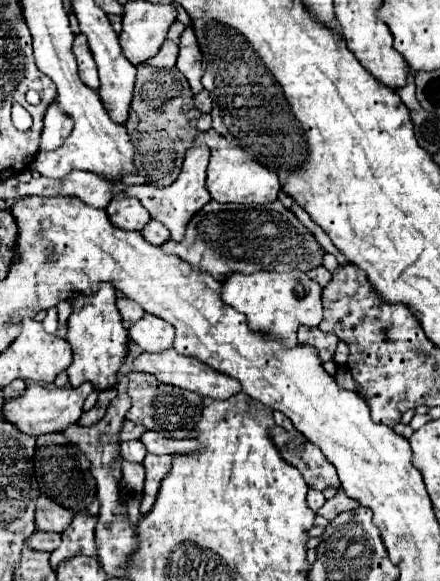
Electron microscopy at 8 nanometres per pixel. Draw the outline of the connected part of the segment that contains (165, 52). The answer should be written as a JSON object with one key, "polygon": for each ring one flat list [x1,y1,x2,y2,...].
{"polygon":[[174,23,166,35,166,41,164,45,160,47,160,51,150,57,144,65,148,67,156,67,156,69,172,69,174,63,176,63,176,57,178,57,178,39,180,39,180,33,184,31,184,25,182,23]]}

